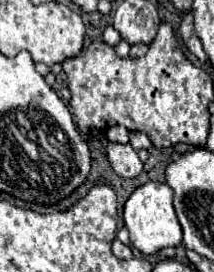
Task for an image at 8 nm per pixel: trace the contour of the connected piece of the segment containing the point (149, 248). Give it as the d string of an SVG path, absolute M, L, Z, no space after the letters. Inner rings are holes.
M147 182L147 184L139 186L125 202L123 216L125 216L125 226L129 230L129 236L131 236L131 246L137 248L145 256L155 254L167 246L175 248L183 240L181 226L179 226L175 210L173 210L173 192L167 184Z

